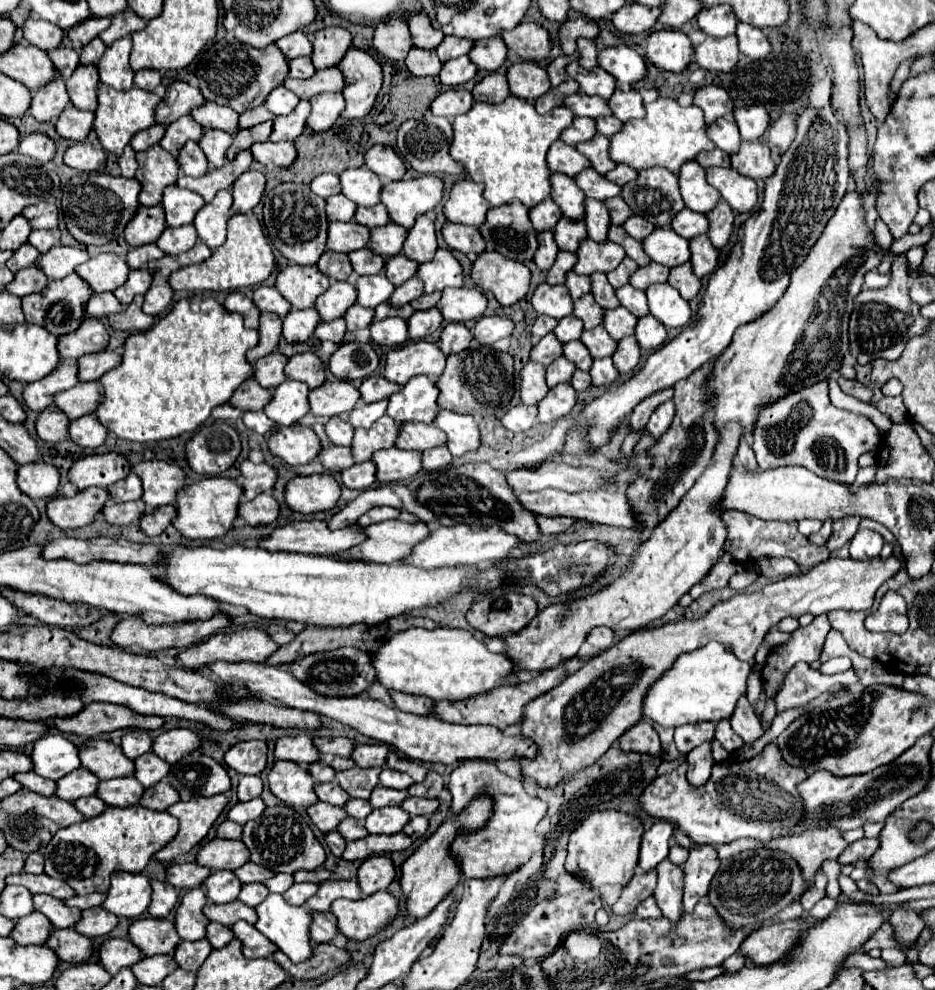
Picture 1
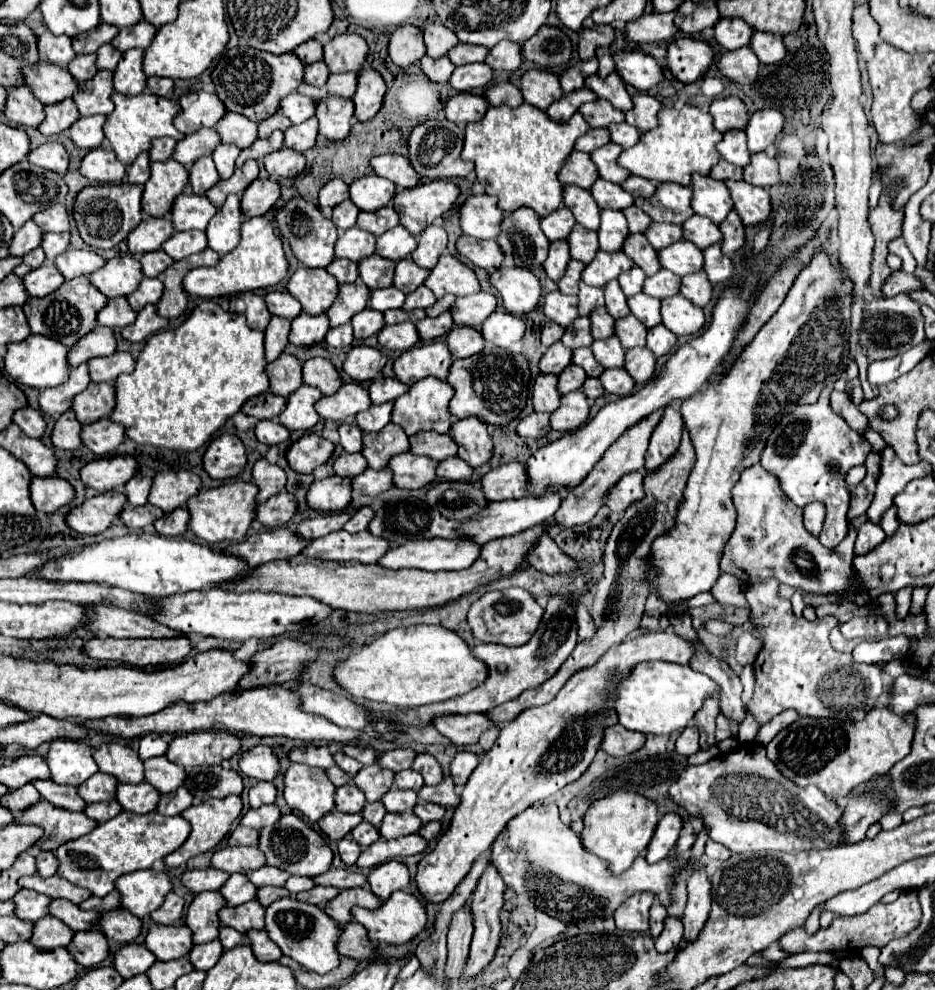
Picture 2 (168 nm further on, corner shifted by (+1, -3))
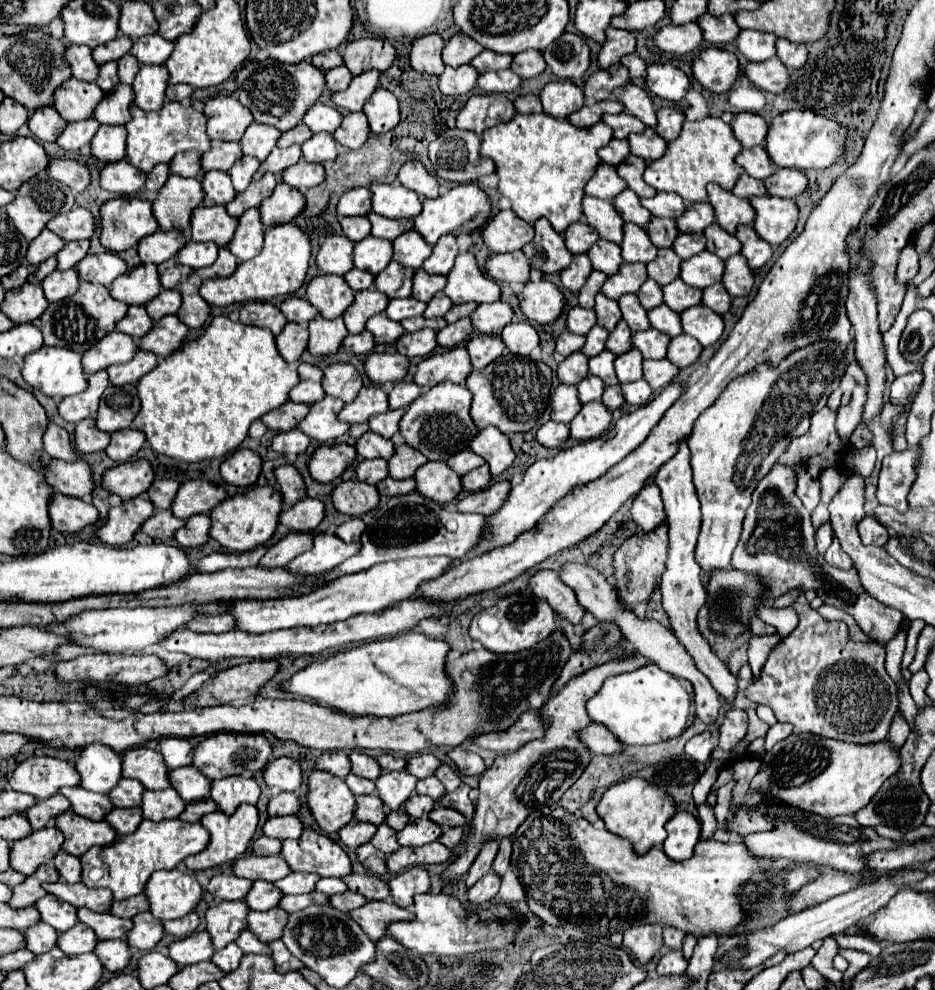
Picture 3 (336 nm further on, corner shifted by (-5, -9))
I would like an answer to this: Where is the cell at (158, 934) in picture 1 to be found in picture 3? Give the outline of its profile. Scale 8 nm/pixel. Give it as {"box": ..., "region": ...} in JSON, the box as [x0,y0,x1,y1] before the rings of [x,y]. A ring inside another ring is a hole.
{"box":[169,932,215,966],"region":[[[193,932],[191,936],[169,944],[169,958],[175,960],[179,966],[189,966],[201,960],[209,960],[213,952],[215,950],[211,946],[211,936],[207,932]]]}

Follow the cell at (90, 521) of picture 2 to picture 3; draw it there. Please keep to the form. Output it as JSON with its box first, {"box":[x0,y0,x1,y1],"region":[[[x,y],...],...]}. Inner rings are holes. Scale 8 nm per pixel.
{"box":[97,496,153,546],"region":[[[137,496],[121,502],[121,506],[109,508],[105,526],[97,528],[97,538],[103,544],[121,546],[133,538],[133,534],[141,528],[141,524],[153,514],[153,504],[147,496]]]}

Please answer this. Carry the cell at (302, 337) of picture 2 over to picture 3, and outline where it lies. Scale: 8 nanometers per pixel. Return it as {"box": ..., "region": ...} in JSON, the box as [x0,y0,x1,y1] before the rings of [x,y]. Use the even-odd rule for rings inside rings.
{"box":[307,316,347,356],"region":[[[317,316],[315,320],[309,322],[309,344],[307,350],[313,356],[327,356],[335,354],[341,340],[347,336],[347,328],[343,324],[343,318],[333,318],[325,320]]]}

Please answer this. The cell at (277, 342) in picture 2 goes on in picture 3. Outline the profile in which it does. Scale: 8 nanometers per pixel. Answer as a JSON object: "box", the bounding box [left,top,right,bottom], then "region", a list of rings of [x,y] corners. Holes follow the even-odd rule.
{"box":[275,322,309,364],"region":[[[287,322],[283,332],[275,340],[277,340],[277,350],[283,356],[283,360],[291,364],[291,362],[297,362],[299,356],[303,354],[303,350],[307,348],[309,332],[307,332],[305,324]]]}

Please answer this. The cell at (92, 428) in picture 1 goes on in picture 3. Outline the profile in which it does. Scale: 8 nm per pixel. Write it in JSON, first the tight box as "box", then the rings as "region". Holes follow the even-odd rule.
{"box":[105,428,145,462],"region":[[[123,428],[111,434],[111,442],[105,448],[105,454],[115,462],[127,462],[145,442],[145,434],[133,428]]]}

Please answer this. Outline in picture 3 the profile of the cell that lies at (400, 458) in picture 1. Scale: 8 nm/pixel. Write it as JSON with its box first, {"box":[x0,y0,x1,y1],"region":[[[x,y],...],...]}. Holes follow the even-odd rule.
{"box":[415,462,461,504],"region":[[[427,462],[415,472],[417,492],[439,504],[453,502],[461,492],[459,476],[445,462]]]}

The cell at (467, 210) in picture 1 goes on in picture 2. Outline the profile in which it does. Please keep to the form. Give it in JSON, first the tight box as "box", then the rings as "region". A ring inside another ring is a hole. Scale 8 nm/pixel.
{"box":[459,194,505,240],"region":[[[489,194],[471,196],[463,204],[459,214],[463,232],[479,240],[497,238],[501,232],[501,222],[505,218],[505,212],[501,212],[501,208],[497,206],[497,198]]]}

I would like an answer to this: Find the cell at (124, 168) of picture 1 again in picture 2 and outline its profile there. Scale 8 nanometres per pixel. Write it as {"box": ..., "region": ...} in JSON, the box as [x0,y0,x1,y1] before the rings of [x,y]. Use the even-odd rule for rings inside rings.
{"box":[127,154,151,184],"region":[[[141,154],[141,158],[137,158],[137,162],[133,162],[133,166],[129,166],[127,170],[127,180],[131,184],[145,184],[151,176],[151,168],[149,168],[149,154]]]}

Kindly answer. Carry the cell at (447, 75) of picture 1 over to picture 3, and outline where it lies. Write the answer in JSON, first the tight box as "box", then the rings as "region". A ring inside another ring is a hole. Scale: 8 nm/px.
{"box":[477,70,521,94],"region":[[[499,70],[499,72],[485,72],[479,74],[477,88],[487,94],[503,94],[513,92],[521,86],[521,78],[511,70]]]}

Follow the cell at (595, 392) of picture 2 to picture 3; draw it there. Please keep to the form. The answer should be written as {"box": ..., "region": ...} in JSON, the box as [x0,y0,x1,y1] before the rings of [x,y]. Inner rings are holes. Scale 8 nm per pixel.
{"box":[601,386,625,410],"region":[[[605,386],[603,396],[601,396],[601,402],[603,402],[609,410],[619,408],[619,406],[625,402],[625,400],[623,400],[623,394],[621,394],[621,388],[619,388],[619,386]]]}

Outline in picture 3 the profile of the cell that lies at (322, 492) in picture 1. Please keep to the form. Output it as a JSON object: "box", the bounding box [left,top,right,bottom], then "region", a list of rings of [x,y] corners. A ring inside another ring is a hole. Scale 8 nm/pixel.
{"box":[331,480,379,516],"region":[[[347,480],[339,482],[331,490],[331,502],[337,512],[347,516],[363,516],[365,512],[373,510],[379,502],[379,494],[375,486],[359,482],[359,480]]]}

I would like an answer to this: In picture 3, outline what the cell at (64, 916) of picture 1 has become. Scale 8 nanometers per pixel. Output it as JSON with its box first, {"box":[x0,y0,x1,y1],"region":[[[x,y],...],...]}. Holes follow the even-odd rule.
{"box":[77,908,131,940],"region":[[[77,908],[79,922],[87,924],[99,940],[107,938],[125,938],[125,932],[131,928],[131,920],[123,920],[111,914],[97,914],[87,908]]]}

